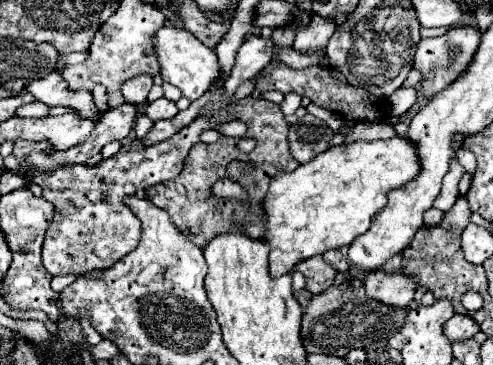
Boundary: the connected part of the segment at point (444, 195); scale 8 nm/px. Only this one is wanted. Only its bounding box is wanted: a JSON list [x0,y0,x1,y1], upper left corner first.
[434,156,466,212]

